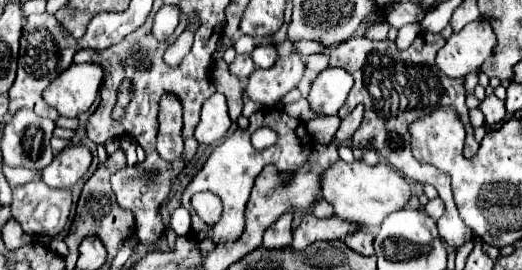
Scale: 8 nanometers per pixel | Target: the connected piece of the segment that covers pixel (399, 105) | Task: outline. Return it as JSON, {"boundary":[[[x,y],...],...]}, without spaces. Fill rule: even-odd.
{"boundary":[[[419,33],[417,39],[411,43],[409,49],[399,51],[393,41],[371,41],[367,37],[351,37],[343,43],[339,43],[335,49],[329,53],[329,65],[331,67],[343,67],[353,79],[355,85],[345,101],[345,105],[363,105],[365,107],[365,117],[361,127],[353,135],[353,147],[373,147],[375,151],[381,153],[381,157],[393,165],[401,175],[405,175],[411,181],[417,183],[429,183],[437,189],[439,197],[445,203],[447,213],[437,221],[439,233],[447,245],[453,249],[461,247],[465,241],[473,237],[473,231],[461,223],[461,217],[457,215],[457,207],[453,201],[451,193],[451,183],[447,173],[439,173],[437,169],[431,169],[429,165],[417,163],[409,151],[409,121],[419,119],[421,115],[427,115],[429,111],[435,111],[435,107],[443,105],[453,105],[467,129],[467,139],[465,139],[465,157],[470,159],[479,149],[479,143],[473,137],[473,125],[469,121],[469,109],[465,105],[465,79],[449,79],[447,75],[441,75],[437,71],[435,55],[437,51],[445,45],[445,39],[437,33],[431,37],[431,33]]]}

